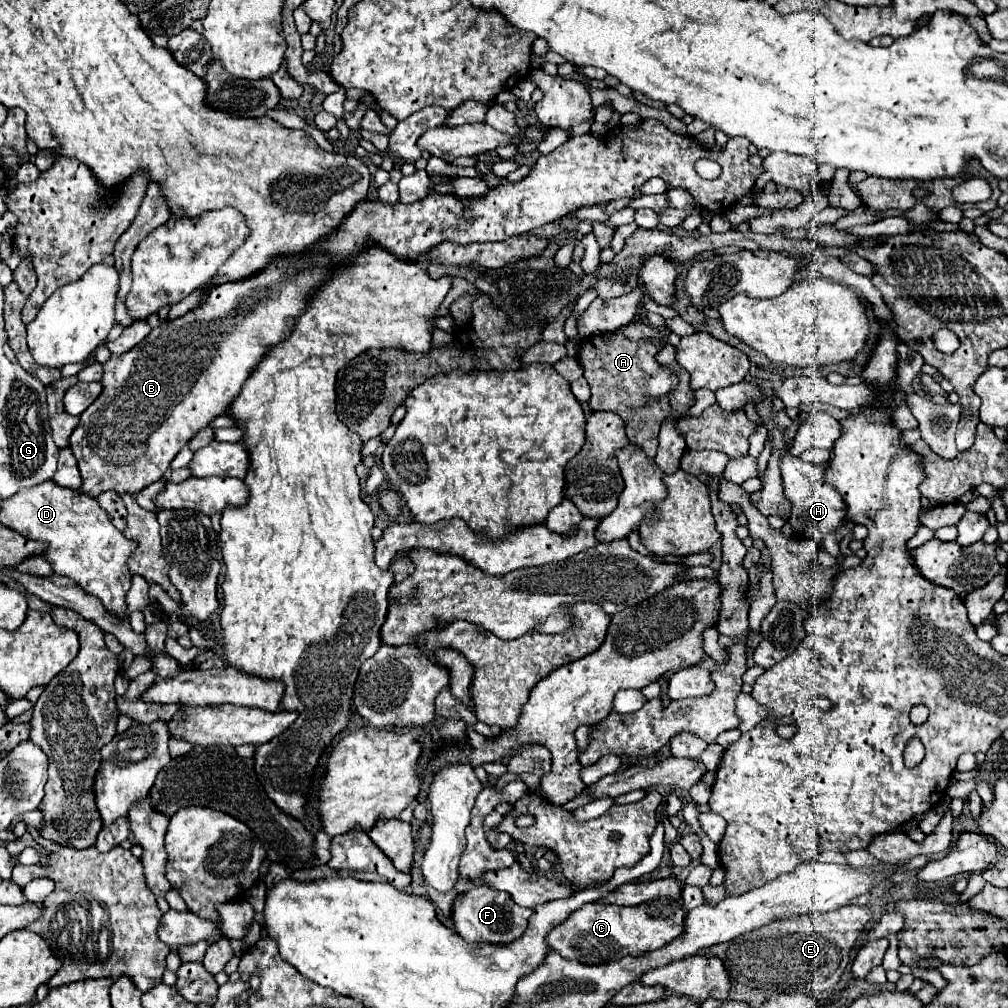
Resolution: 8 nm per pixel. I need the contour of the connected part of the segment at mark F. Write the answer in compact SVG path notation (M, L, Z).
M473 887L469 893L461 895L453 903L453 925L455 931L467 943L511 943L523 935L527 929L527 919L533 915L533 909L519 907L511 895L503 895L503 891L495 891L491 887Z

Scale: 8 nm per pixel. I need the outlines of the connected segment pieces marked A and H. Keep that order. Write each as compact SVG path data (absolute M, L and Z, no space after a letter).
M601 333L585 337L579 343L579 363L585 369L585 379L591 385L589 407L593 411L617 413L627 427L631 443L639 445L649 457L657 453L657 435L661 421L671 413L669 393L673 389L673 375L657 363L657 347L649 341L629 341L619 333Z
M785 453L781 459L783 487L787 493L787 499L793 505L793 511L787 521L793 527L797 539L813 539L819 545L821 545L821 535L835 533L845 523L845 511L847 511L841 495L833 491L829 483L825 483L825 471L827 471L827 463L813 465L789 453Z

